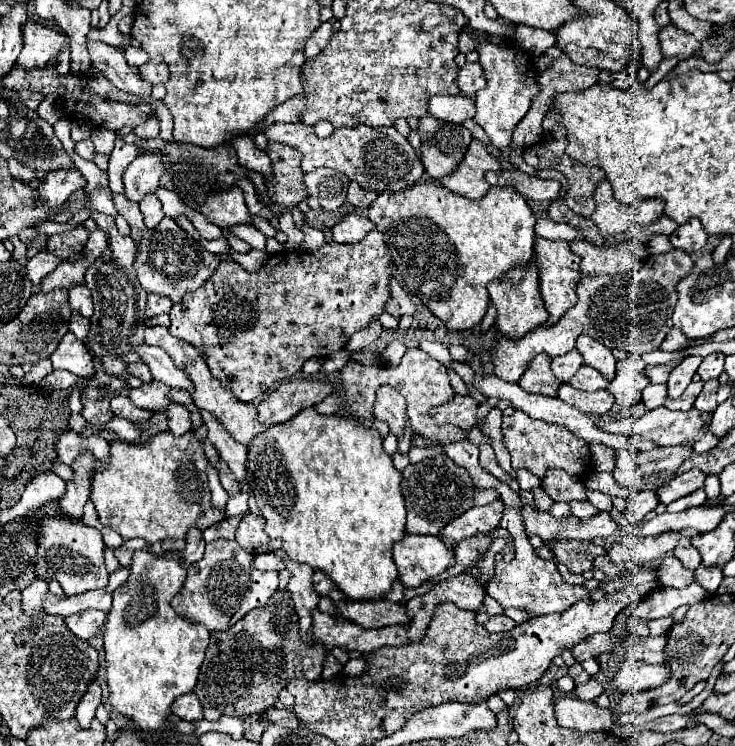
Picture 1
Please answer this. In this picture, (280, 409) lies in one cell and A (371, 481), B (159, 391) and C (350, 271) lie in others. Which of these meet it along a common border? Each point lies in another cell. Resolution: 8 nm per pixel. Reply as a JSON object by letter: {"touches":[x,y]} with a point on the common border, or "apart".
{"A":{"touches":[293,416]},"B":"apart","C":{"touches":[275,387]}}

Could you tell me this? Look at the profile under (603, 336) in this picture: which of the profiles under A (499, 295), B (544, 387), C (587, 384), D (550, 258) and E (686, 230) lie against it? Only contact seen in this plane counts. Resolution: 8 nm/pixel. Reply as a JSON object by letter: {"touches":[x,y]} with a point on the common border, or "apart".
{"A":{"touches":[523,336]},"B":{"touches":[532,360]},"C":"apart","D":{"touches":[571,306]},"E":{"touches":[685,251]}}

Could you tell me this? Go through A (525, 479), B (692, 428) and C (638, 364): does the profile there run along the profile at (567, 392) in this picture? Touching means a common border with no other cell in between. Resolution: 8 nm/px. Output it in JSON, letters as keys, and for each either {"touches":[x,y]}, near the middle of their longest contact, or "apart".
{"A":"apart","B":{"touches":[595,413]},"C":{"touches":[612,394]}}

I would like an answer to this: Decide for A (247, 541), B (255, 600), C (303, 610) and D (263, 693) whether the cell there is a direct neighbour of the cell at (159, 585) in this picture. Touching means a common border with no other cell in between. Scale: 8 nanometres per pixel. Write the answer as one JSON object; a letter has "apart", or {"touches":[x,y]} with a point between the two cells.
{"A":"apart","B":{"touches":[178,614]},"C":"apart","D":{"touches":[202,661]}}

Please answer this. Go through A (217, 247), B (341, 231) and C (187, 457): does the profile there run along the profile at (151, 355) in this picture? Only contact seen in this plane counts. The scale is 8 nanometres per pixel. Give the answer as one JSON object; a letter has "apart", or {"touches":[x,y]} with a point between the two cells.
{"A":"apart","B":"apart","C":"apart"}

